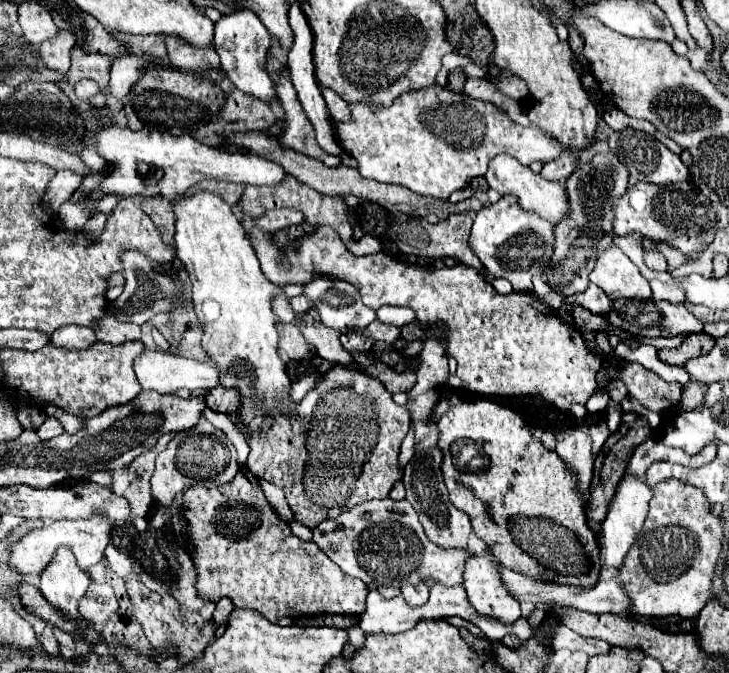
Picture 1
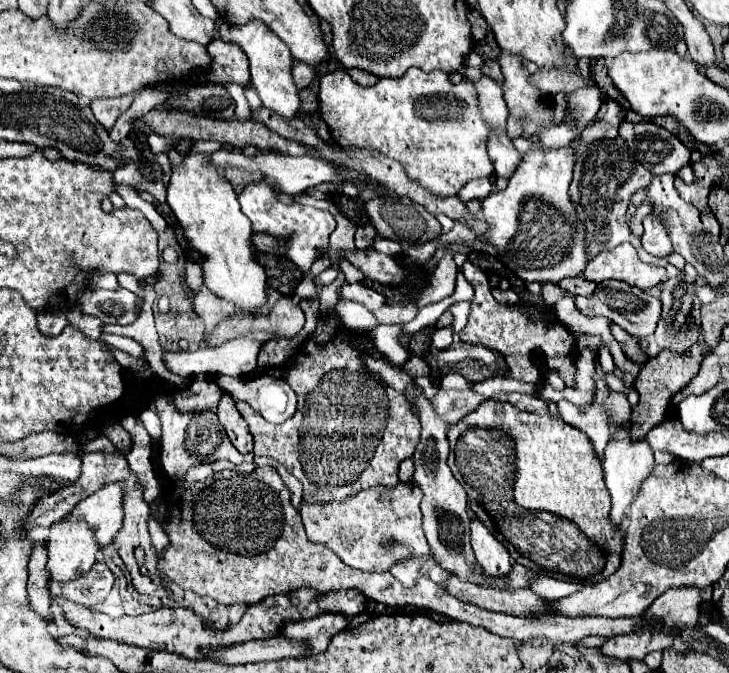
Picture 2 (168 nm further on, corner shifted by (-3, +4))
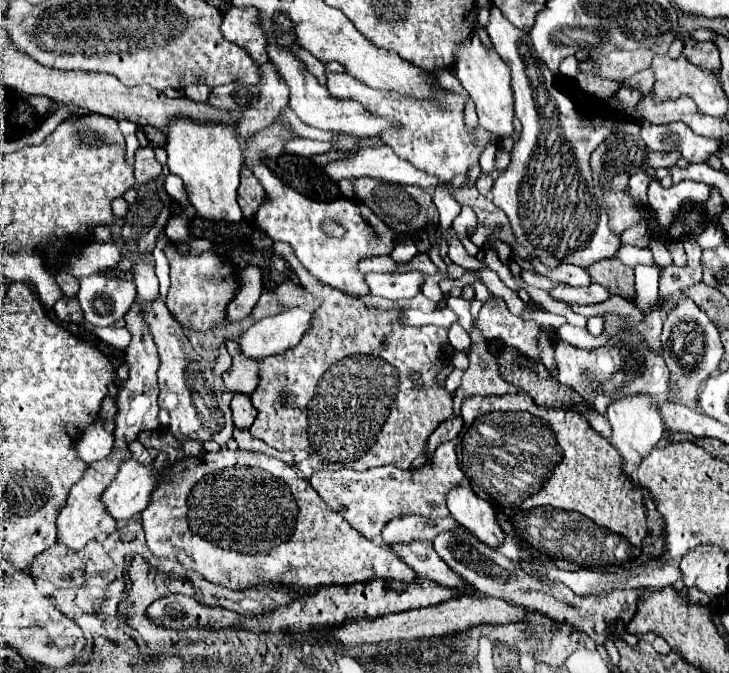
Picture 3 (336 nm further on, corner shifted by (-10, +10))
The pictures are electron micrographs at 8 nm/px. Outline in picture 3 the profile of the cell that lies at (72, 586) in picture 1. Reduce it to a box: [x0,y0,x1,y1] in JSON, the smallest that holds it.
[57,453,131,551]

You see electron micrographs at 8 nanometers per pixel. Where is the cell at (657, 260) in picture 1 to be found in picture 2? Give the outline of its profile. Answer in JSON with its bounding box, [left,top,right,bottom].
[642,215,672,257]

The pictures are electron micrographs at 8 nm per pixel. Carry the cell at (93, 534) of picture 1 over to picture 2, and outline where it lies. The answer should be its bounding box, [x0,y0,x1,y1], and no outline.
[72,481,126,547]

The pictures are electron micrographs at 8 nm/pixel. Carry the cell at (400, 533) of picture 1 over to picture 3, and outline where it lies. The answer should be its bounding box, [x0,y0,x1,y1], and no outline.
[309,443,465,541]

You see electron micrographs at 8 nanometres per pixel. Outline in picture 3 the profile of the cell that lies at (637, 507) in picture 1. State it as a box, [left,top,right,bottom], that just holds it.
[607,395,665,479]

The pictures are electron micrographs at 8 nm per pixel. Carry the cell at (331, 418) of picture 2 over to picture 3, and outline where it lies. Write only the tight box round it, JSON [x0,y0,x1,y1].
[249,243,451,477]

